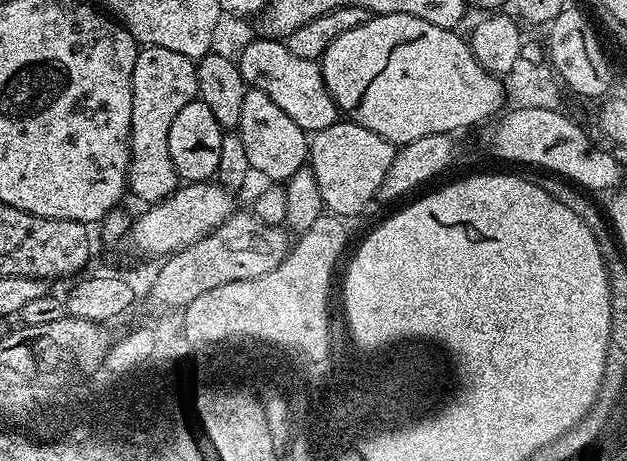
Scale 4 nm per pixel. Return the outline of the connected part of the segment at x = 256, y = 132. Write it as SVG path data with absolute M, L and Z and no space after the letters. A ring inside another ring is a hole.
M250 89L242 101L242 117L238 134L242 141L242 146L246 149L246 161L250 161L252 171L255 174L265 175L268 181L287 181L298 173L310 159L310 139L309 136L266 93Z

